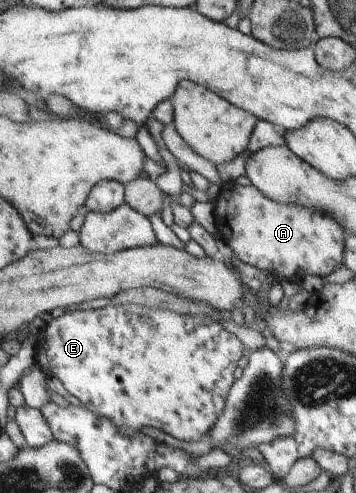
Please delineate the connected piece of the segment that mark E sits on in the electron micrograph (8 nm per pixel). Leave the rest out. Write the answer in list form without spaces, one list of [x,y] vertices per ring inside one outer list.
[[[109,305],[103,309],[89,309],[85,311],[67,311],[62,317],[52,319],[43,330],[45,345],[42,348],[42,354],[39,357],[40,364],[46,368],[48,374],[58,378],[64,384],[65,388],[75,397],[77,397],[89,411],[95,411],[103,419],[109,417],[117,429],[127,435],[135,437],[139,435],[143,427],[157,428],[178,440],[185,442],[198,442],[201,439],[207,440],[217,421],[223,417],[225,407],[228,406],[228,400],[232,394],[233,387],[236,386],[235,373],[239,367],[239,361],[245,357],[245,344],[243,341],[227,331],[219,321],[215,321],[211,316],[193,316],[183,314],[168,308],[146,307],[145,305]]]

